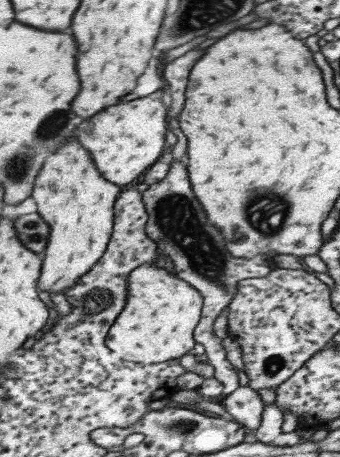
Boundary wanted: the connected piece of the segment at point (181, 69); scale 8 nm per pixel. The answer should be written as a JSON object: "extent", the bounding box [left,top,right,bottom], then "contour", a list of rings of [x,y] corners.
{"extent":[162,49,202,117],"contour":[[[192,49],[192,51],[186,51],[184,55],[180,55],[180,57],[176,57],[172,63],[168,63],[166,67],[164,67],[164,71],[162,71],[162,77],[166,79],[166,83],[168,83],[168,95],[172,97],[172,101],[170,101],[170,109],[168,109],[168,117],[174,117],[174,115],[178,115],[178,111],[182,109],[180,105],[182,105],[182,101],[184,101],[184,85],[186,85],[186,73],[190,71],[190,67],[194,65],[194,61],[196,59],[200,59],[202,57],[202,49]]]}

